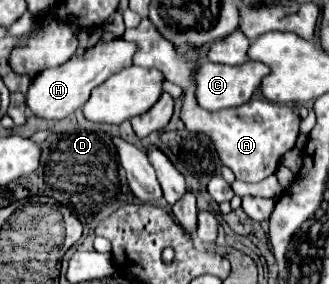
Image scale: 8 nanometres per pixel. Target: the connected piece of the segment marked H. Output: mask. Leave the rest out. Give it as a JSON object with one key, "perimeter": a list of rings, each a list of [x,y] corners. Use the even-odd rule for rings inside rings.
{"perimeter":[[[112,39],[106,43],[98,43],[90,49],[86,49],[84,55],[68,59],[68,63],[62,63],[60,67],[44,69],[32,79],[32,87],[28,89],[28,109],[36,117],[44,119],[64,119],[76,109],[80,109],[94,87],[104,83],[110,75],[126,69],[132,65],[132,57],[136,53],[136,43],[130,43],[126,39]]]}

